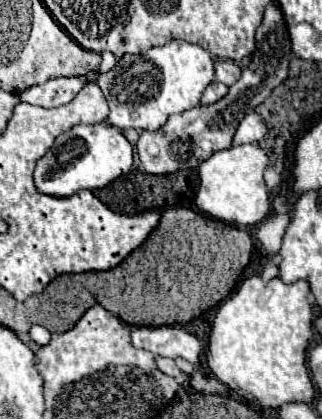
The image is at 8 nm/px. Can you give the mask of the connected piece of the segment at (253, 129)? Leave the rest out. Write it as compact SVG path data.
M248 113L234 135L234 143L242 145L242 143L258 143L264 139L264 135L268 133L268 127L264 123L264 119L258 113Z

